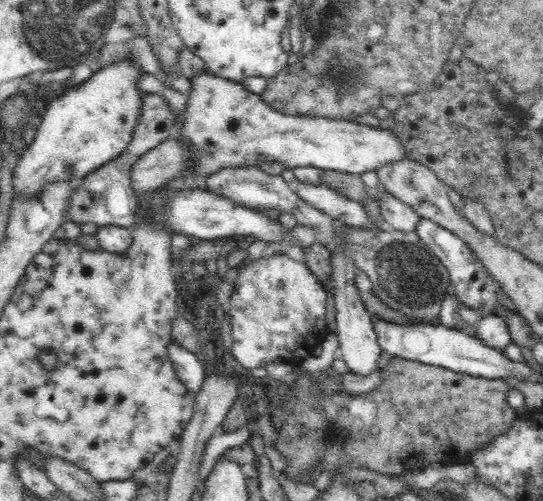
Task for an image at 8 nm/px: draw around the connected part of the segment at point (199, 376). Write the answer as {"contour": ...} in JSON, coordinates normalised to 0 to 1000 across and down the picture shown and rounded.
{"contour":[[[315,683],[311,695],[311,717],[319,725],[319,735],[326,745],[326,752],[350,780],[366,782],[378,758],[378,735],[359,705],[330,691],[324,683]]]}

